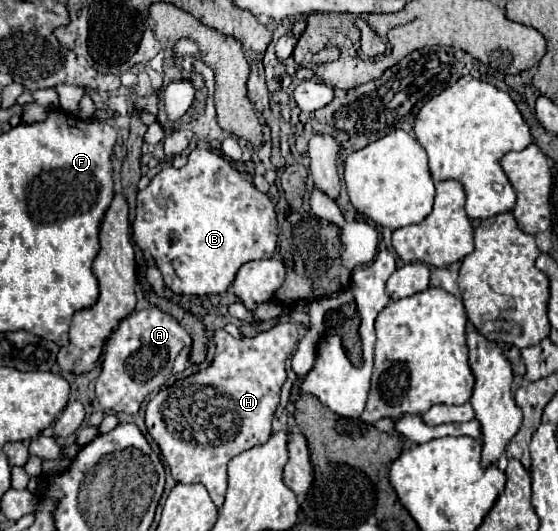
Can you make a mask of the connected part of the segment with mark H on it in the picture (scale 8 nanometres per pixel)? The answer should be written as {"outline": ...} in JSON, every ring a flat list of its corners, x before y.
{"outline":[[285,321,277,323,269,331,259,333,257,337,245,337,235,339,225,329,215,331,215,359,207,369,201,369,199,373,175,381,171,387,163,387,147,405,145,423,149,435,155,439,155,443,161,449,163,459,167,461,171,475,177,483,203,483,211,501,217,509,225,503,227,493,227,463,231,457,265,443,271,437,271,419,279,405,279,391,281,385,287,379,285,363,293,355,299,333,295,323]]}

